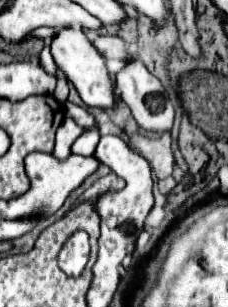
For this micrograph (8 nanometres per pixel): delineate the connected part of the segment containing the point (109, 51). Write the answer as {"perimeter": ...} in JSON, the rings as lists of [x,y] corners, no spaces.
{"perimeter":[[[99,35],[91,43],[101,53],[101,57],[105,57],[105,65],[107,65],[109,73],[117,73],[123,67],[123,63],[131,57],[125,43],[119,37]]]}

